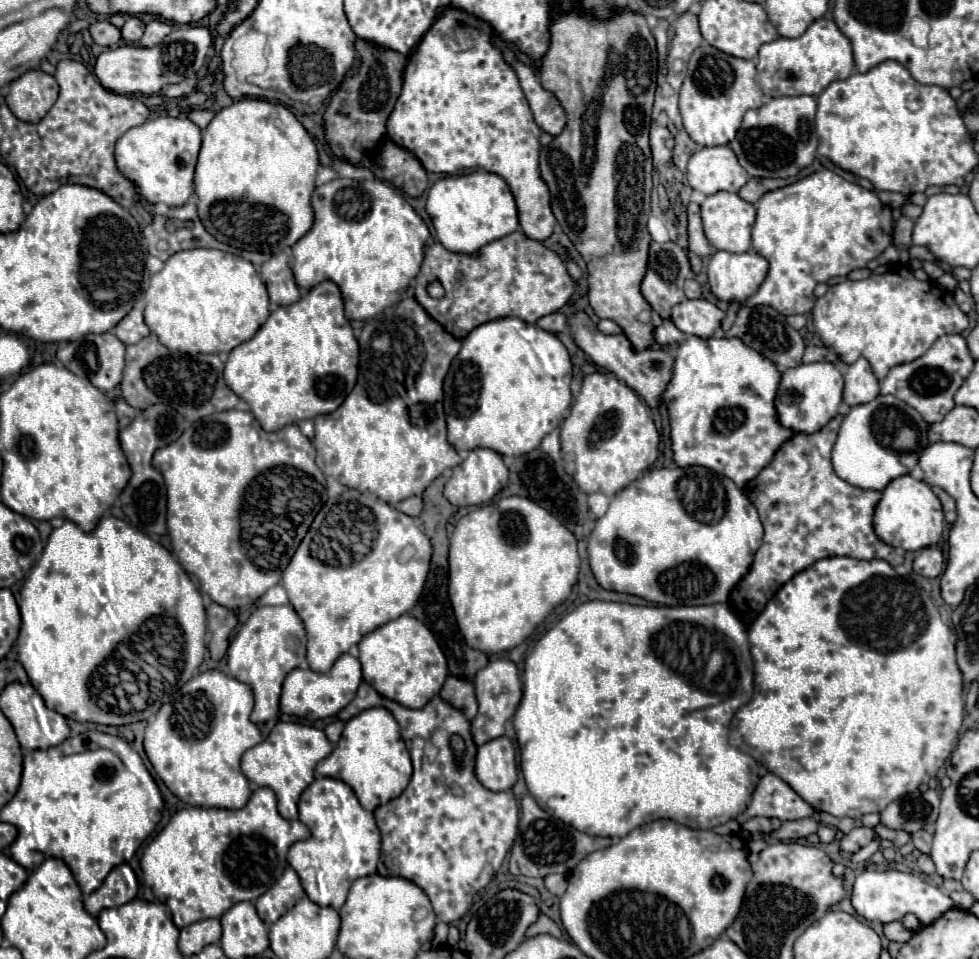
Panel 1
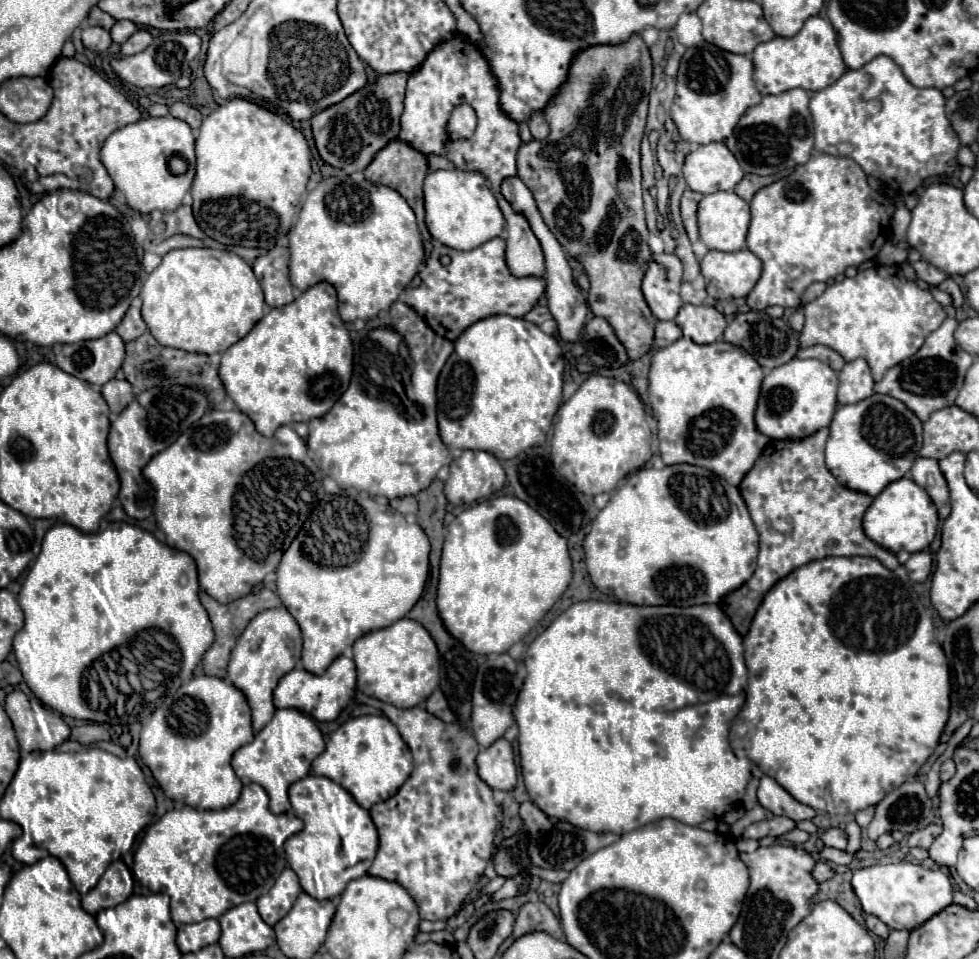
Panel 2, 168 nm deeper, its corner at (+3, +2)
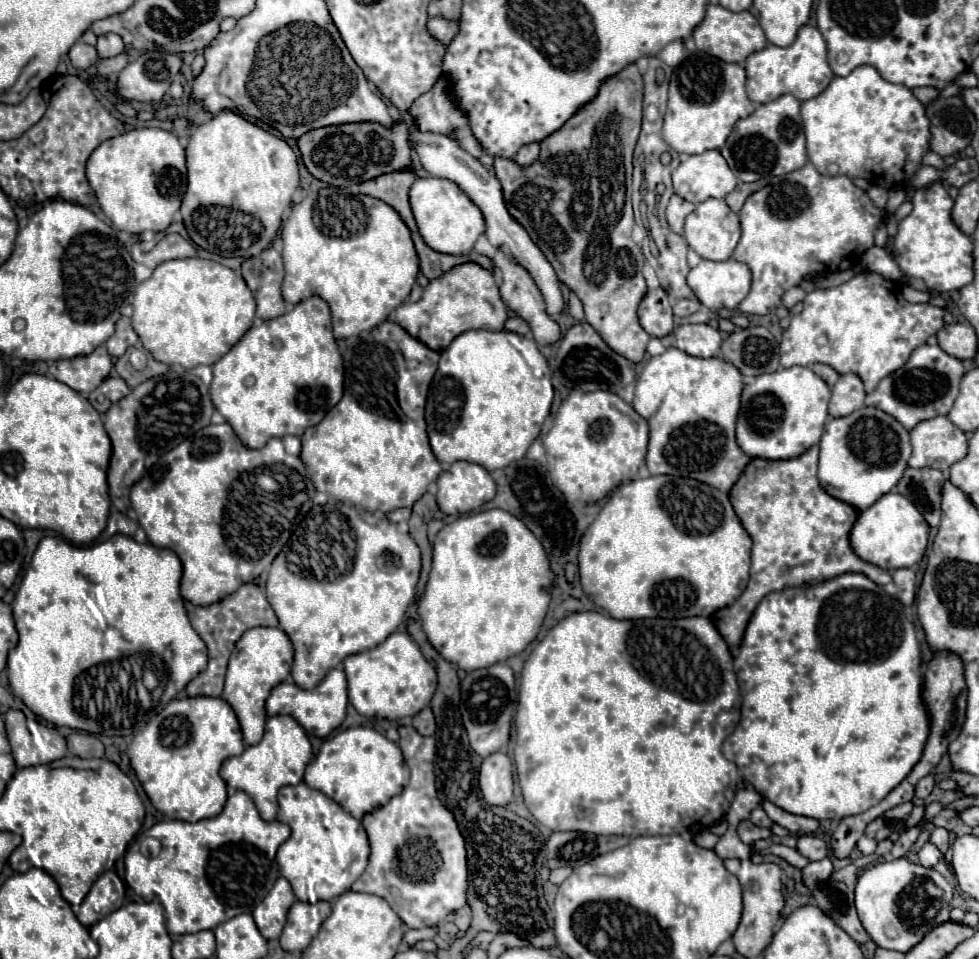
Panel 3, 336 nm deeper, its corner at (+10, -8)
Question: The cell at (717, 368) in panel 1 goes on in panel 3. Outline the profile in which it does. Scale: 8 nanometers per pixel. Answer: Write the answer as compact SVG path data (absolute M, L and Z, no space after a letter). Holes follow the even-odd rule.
M669 347L665 353L651 357L635 383L633 409L647 419L649 423L649 447L647 447L647 467L651 475L681 475L691 477L711 487L717 487L721 493L729 493L733 483L739 479L745 465L751 461L735 441L735 419L737 407L741 403L743 379L737 367L711 357L701 359L687 355L677 347Z

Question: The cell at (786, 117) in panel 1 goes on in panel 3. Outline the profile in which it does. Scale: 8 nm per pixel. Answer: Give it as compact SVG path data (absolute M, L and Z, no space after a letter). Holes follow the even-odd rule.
M781 95L779 99L759 105L749 117L739 119L731 131L721 155L725 157L729 169L741 181L757 181L761 177L785 175L807 163L803 121L799 115L801 101L793 95Z

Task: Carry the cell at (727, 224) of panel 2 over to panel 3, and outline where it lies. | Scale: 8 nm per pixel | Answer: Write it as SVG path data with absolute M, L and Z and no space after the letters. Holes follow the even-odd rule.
M707 199L703 203L697 205L697 209L693 213L687 215L685 219L685 239L687 245L697 251L703 259L709 261L725 261L733 255L735 245L739 243L739 217L737 213L733 213L727 203L723 199Z

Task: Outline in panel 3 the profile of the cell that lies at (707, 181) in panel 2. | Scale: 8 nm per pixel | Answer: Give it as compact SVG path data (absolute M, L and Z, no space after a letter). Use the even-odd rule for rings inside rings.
M719 151L689 155L673 171L675 193L691 203L701 203L711 197L723 199L737 187L737 177L725 163Z

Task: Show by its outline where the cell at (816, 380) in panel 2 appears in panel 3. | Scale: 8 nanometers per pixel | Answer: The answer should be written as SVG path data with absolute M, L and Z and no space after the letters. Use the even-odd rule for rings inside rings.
M789 367L779 369L773 375L757 375L757 379L743 387L741 393L741 409L737 415L737 445L749 457L761 457L767 461L779 459L793 459L803 455L807 449L819 443L823 425L827 421L827 405L829 405L831 391L827 383L815 375L809 367Z

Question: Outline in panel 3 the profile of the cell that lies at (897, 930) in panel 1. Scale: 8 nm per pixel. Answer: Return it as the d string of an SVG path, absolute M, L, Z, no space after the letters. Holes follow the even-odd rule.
M829 857L821 861L811 861L801 869L803 883L811 889L811 895L817 903L817 907L831 917L845 933L849 933L857 943L869 941L867 931L863 929L855 903L853 903L853 891L839 881L833 881L833 863Z

